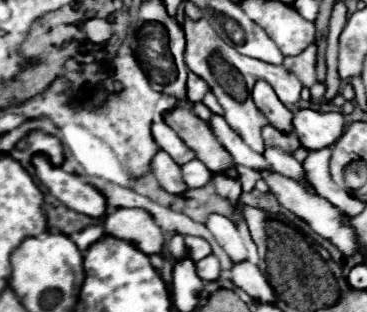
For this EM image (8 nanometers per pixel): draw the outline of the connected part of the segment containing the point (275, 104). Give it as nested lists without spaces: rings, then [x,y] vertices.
[[[259,80],[255,84],[251,96],[255,100],[255,106],[265,114],[265,118],[271,122],[271,126],[275,126],[281,132],[291,132],[293,130],[293,124],[291,124],[293,112],[277,98],[275,90],[267,82]]]

